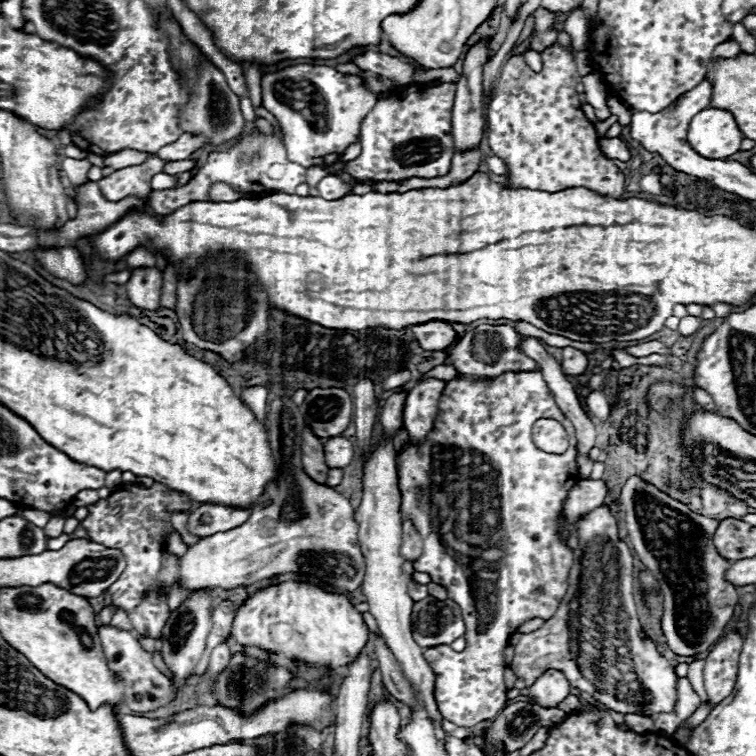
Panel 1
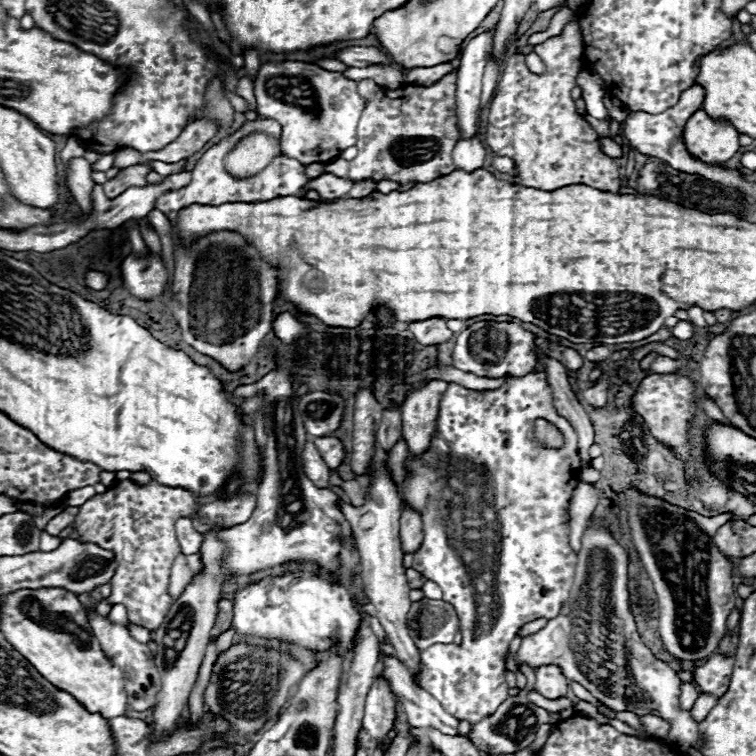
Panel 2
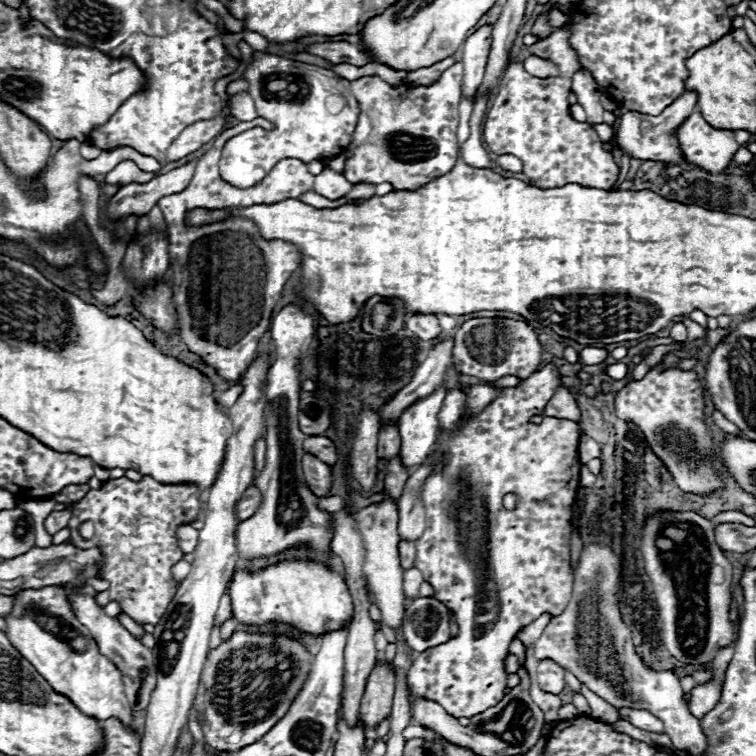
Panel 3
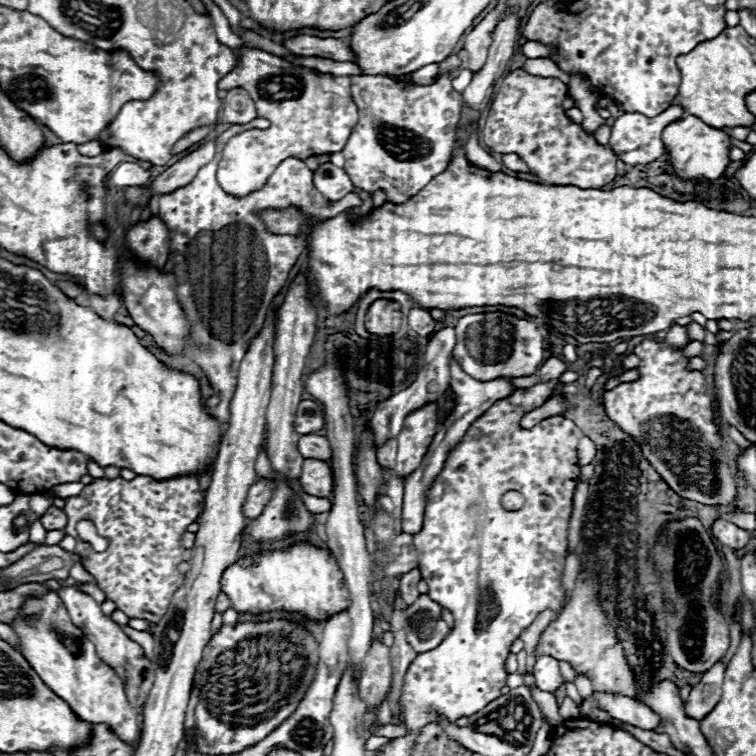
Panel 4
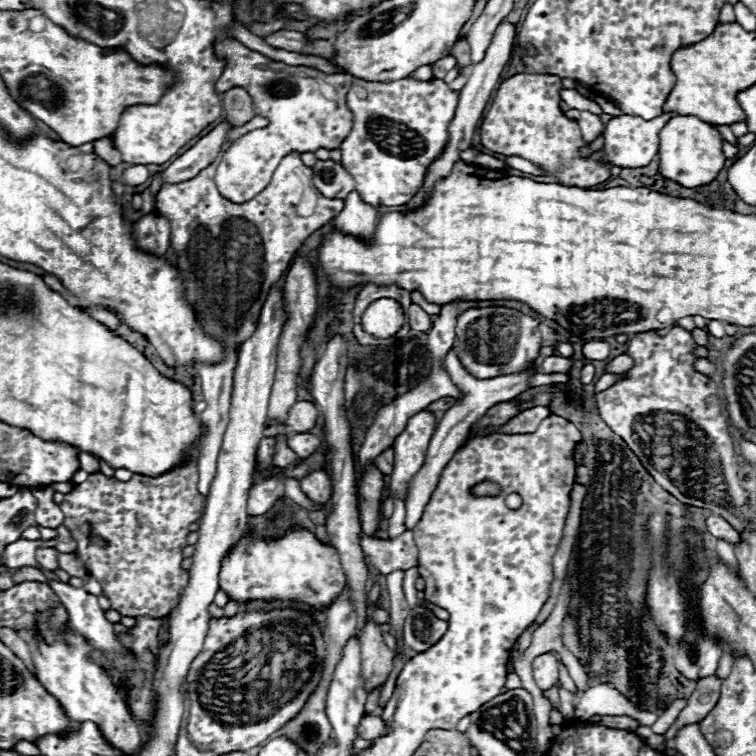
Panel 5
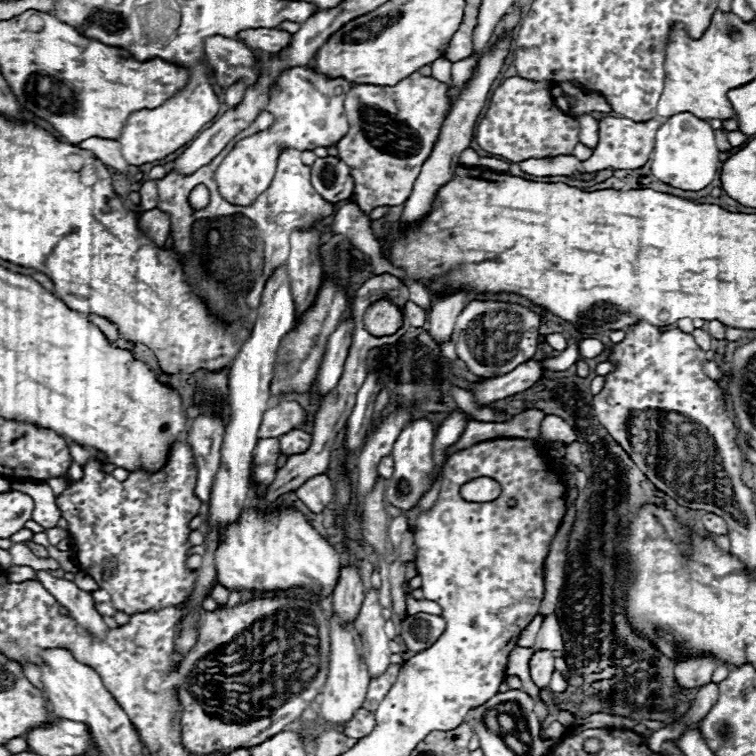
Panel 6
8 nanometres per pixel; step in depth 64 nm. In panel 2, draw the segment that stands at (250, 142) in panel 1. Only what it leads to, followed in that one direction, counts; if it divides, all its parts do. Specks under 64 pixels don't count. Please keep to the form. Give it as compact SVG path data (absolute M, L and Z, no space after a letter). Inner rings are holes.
M256 120L256 122L246 122L238 132L226 136L224 140L220 140L216 146L212 146L202 158L200 162L194 166L192 170L192 182L180 190L170 190L170 192L164 192L162 196L158 196L156 200L156 208L168 216L170 222L176 220L178 212L190 204L212 204L212 206L218 206L218 204L224 204L224 202L262 202L262 200L272 200L276 196L296 196L298 188L306 186L310 182L310 178L306 176L306 166L300 164L298 160L292 160L292 158L286 158L282 154L274 156L270 160L270 164L258 172L256 176L250 176L250 178L234 178L232 174L226 172L224 168L224 156L236 148L236 144L252 134L252 132L264 132L264 134L270 134L274 138L280 138L280 132L282 132L282 126L276 122L276 120Z

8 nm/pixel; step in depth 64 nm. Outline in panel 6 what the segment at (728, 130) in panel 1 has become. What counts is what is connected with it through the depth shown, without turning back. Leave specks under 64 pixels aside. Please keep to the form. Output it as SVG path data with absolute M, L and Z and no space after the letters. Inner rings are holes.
M684 112L670 116L658 128L654 150L650 156L652 176L656 176L658 180L682 190L702 190L716 178L718 166L720 152L716 146L714 128L706 120L700 120L694 114Z

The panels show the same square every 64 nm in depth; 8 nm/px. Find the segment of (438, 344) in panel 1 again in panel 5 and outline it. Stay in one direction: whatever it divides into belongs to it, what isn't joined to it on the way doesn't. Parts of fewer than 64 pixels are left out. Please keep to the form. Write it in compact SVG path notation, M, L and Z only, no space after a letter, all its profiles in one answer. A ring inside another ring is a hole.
M412 304L408 308L408 326L412 330L418 330L418 332L428 332L432 328L432 318L420 306Z

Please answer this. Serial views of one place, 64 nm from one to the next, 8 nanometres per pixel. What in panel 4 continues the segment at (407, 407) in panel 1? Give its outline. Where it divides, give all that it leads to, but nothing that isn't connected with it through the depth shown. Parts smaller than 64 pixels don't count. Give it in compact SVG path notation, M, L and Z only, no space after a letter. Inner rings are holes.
M438 402L424 404L422 408L410 412L398 434L398 454L394 470L400 476L412 474L428 452L438 428Z

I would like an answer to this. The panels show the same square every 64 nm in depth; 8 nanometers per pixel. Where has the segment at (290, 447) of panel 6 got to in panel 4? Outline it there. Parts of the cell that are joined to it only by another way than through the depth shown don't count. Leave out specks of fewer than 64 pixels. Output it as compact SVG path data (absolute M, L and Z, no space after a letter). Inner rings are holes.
M304 434L298 442L298 450L302 452L304 458L318 458L318 460L332 460L332 448L330 442L324 436L316 434Z

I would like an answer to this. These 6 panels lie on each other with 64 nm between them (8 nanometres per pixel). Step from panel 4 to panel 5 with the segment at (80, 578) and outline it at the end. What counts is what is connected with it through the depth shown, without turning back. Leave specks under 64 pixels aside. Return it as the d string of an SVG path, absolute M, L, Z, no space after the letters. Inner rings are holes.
M59 553L57 562L60 566L59 568L67 572L71 577L82 578L87 575L82 562L75 553Z

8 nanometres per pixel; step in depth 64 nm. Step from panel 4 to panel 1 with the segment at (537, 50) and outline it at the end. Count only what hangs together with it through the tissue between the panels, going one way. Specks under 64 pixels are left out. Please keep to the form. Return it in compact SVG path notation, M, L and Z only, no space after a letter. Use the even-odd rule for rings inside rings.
M582 10L572 12L564 26L566 26L566 32L572 36L572 48L584 50L584 46L588 42L588 22L586 22ZM558 44L552 48L546 48L542 52L544 70L532 72L522 56L512 56L500 72L500 80L494 86L494 96L486 108L486 124L488 124L488 144L494 156L502 158L506 164L506 178L510 188L530 188L530 190L544 190L544 192L560 192L566 188L578 188L584 186L588 190L594 190L602 196L622 198L626 190L626 176L622 170L602 154L598 146L598 132L594 124L584 116L580 108L580 100L576 94L576 84L580 82L580 76L576 72L576 64L570 52L562 50ZM522 64L522 66L516 66ZM512 84L514 90L528 96L512 96Z

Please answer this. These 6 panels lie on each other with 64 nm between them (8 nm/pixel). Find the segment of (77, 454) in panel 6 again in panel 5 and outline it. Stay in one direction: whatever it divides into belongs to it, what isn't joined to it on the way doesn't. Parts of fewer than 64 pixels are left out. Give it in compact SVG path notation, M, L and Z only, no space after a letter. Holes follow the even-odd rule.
M78 450L78 460L80 462L80 468L87 473L91 474L100 471L98 460L90 454Z

